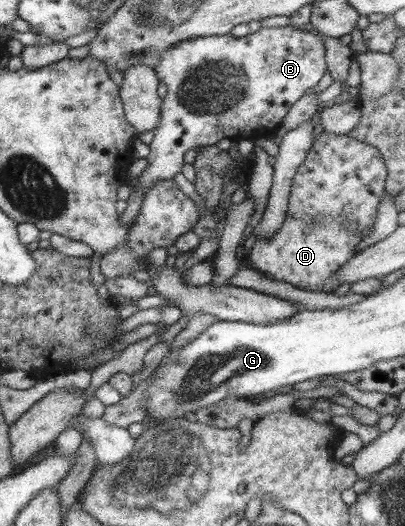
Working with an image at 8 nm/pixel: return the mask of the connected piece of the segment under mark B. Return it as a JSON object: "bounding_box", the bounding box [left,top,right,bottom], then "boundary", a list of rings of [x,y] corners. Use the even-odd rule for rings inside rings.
{"bounding_box":[122,25,326,225],"boundary":[[[291,25],[287,27],[261,28],[252,35],[236,38],[228,35],[209,35],[205,38],[186,39],[177,43],[161,55],[155,70],[167,85],[167,96],[162,103],[160,123],[154,130],[154,137],[147,156],[149,166],[139,176],[140,183],[131,190],[122,224],[132,225],[141,211],[141,203],[153,185],[162,180],[173,179],[182,171],[184,155],[198,146],[209,146],[222,141],[224,137],[236,142],[241,139],[255,140],[266,137],[266,133],[280,127],[288,107],[292,107],[308,89],[316,87],[326,73],[326,48],[320,34],[300,31]]]}

